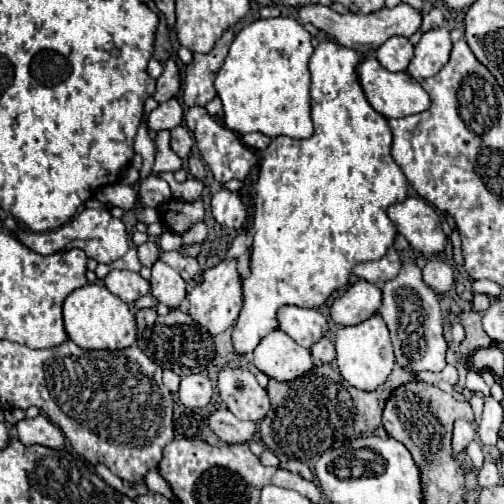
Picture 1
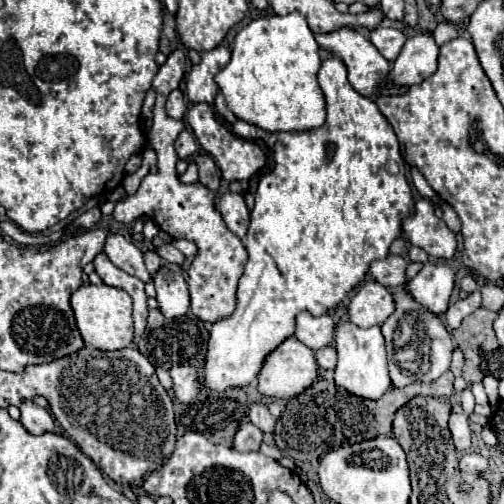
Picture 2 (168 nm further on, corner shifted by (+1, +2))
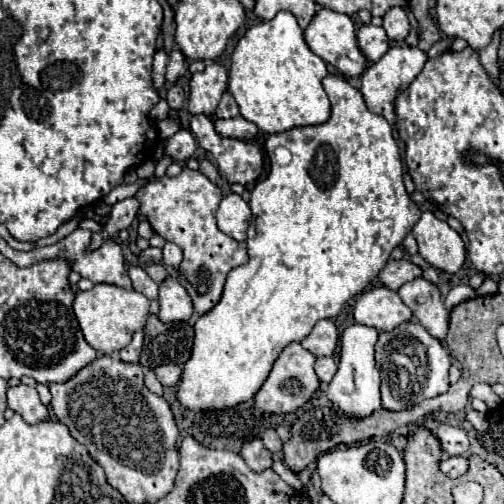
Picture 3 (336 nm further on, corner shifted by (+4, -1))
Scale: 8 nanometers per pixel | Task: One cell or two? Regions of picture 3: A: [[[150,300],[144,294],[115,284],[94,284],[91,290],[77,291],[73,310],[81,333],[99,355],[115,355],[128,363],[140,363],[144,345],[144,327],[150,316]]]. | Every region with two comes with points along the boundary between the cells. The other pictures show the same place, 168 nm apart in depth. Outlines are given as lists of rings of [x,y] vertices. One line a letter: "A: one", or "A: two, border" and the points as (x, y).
A: two, border (143, 330), (139, 329), (116, 354)

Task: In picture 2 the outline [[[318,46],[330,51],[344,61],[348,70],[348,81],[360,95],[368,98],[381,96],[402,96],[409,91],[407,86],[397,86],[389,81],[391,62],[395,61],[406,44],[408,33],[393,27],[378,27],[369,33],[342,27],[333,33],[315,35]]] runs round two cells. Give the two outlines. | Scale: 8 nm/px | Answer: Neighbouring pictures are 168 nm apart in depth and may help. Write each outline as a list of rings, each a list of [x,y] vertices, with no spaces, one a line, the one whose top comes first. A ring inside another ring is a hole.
[[[342,27],[333,33],[315,35],[318,46],[330,51],[344,61],[348,70],[348,81],[351,87],[360,95],[368,98],[381,96],[402,96],[409,91],[407,86],[397,86],[389,81],[391,62],[385,59],[376,47],[369,41],[368,33],[349,27]]]
[[[378,27],[368,33],[369,41],[382,56],[390,62],[400,56],[402,47],[406,44],[408,33],[393,27]]]

